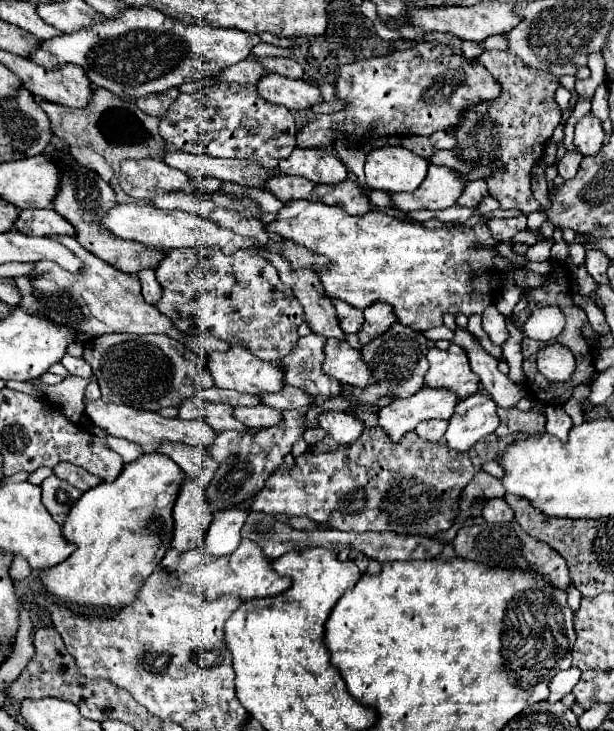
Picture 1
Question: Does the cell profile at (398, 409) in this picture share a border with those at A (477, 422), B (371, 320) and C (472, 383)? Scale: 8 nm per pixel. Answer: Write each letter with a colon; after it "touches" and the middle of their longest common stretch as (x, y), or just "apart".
A: touches (453, 410)
B: apart
C: touches (445, 387)

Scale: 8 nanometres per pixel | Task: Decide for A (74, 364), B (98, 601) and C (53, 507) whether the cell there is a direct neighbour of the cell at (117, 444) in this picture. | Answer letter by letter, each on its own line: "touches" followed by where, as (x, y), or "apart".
A: apart
B: touches (136, 459)
C: apart

